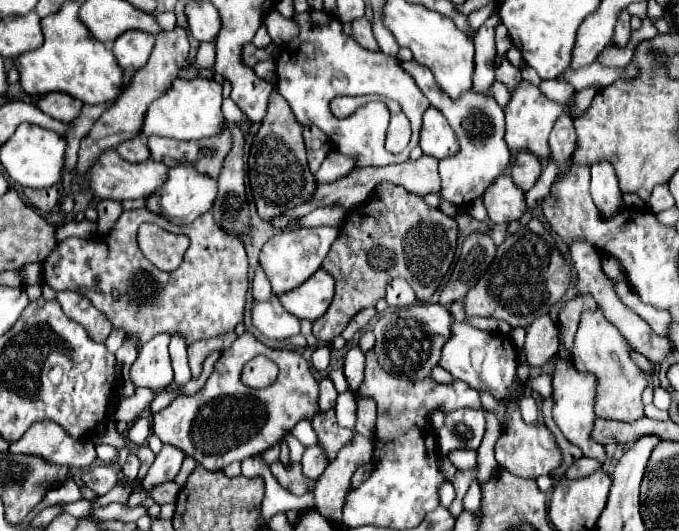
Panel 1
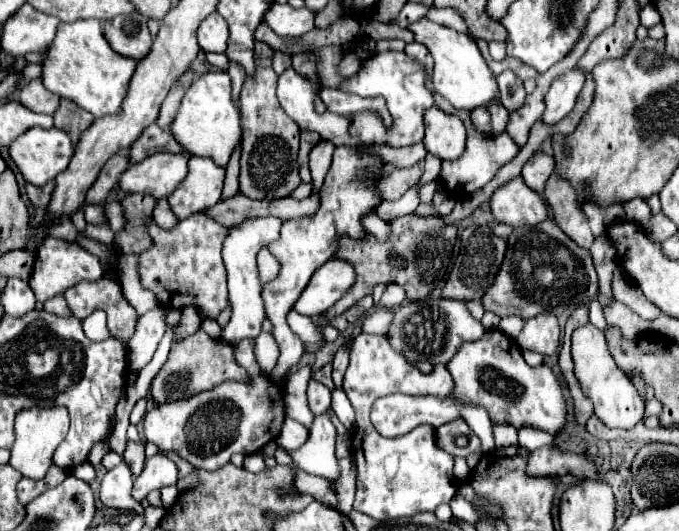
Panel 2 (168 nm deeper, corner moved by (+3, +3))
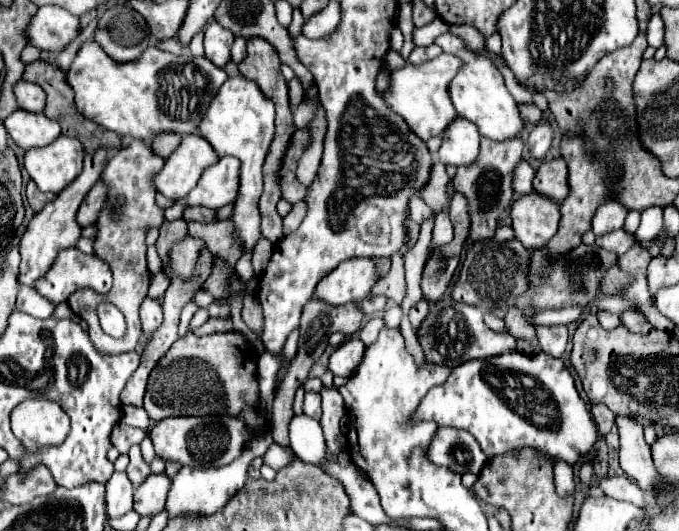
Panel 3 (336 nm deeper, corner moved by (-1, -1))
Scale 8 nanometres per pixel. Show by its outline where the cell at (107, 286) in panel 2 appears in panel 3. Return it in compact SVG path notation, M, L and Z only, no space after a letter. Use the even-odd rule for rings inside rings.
M128 139L124 149L116 151L114 155L108 157L106 167L100 175L100 181L108 183L108 197L106 203L96 219L96 235L94 235L94 253L98 257L116 257L116 267L114 271L114 285L108 293L98 293L94 289L78 289L74 295L70 295L68 305L70 309L82 317L88 323L88 335L94 343L97 351L102 351L102 355L118 355L118 353L128 353L136 349L136 343L142 335L142 323L140 323L140 303L148 295L150 287L150 271L146 263L146 233L150 229L160 229L164 223L164 211L156 205L154 201L154 175L164 167L164 159L154 155L148 145L140 139ZM108 301L114 303L126 317L128 323L128 333L124 339L114 339L106 335L100 327L99 319L96 317L96 307L98 303Z

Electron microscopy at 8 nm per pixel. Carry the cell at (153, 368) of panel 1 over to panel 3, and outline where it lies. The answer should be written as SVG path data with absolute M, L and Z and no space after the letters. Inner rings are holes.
M146 297L140 305L140 319L142 319L142 331L144 333L154 333L160 323L162 323L162 307L158 305L156 299Z

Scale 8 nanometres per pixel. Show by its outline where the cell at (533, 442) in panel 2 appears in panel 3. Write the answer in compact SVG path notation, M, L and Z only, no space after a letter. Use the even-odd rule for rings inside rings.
M558 461L554 465L554 483L560 495L574 497L574 473L572 473L572 467L566 465L564 461Z

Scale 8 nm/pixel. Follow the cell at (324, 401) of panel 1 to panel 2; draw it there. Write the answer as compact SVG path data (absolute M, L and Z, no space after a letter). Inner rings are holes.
M316 379L308 383L308 407L314 415L322 415L330 409L330 389Z

